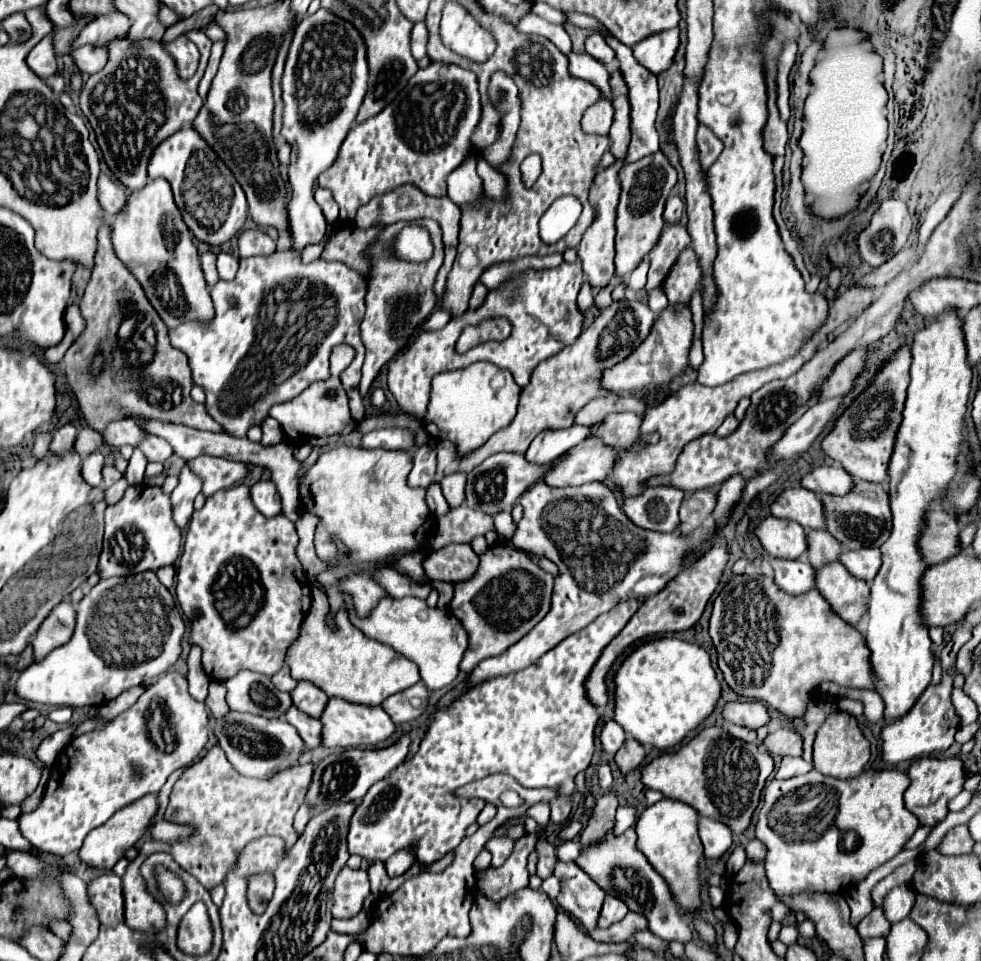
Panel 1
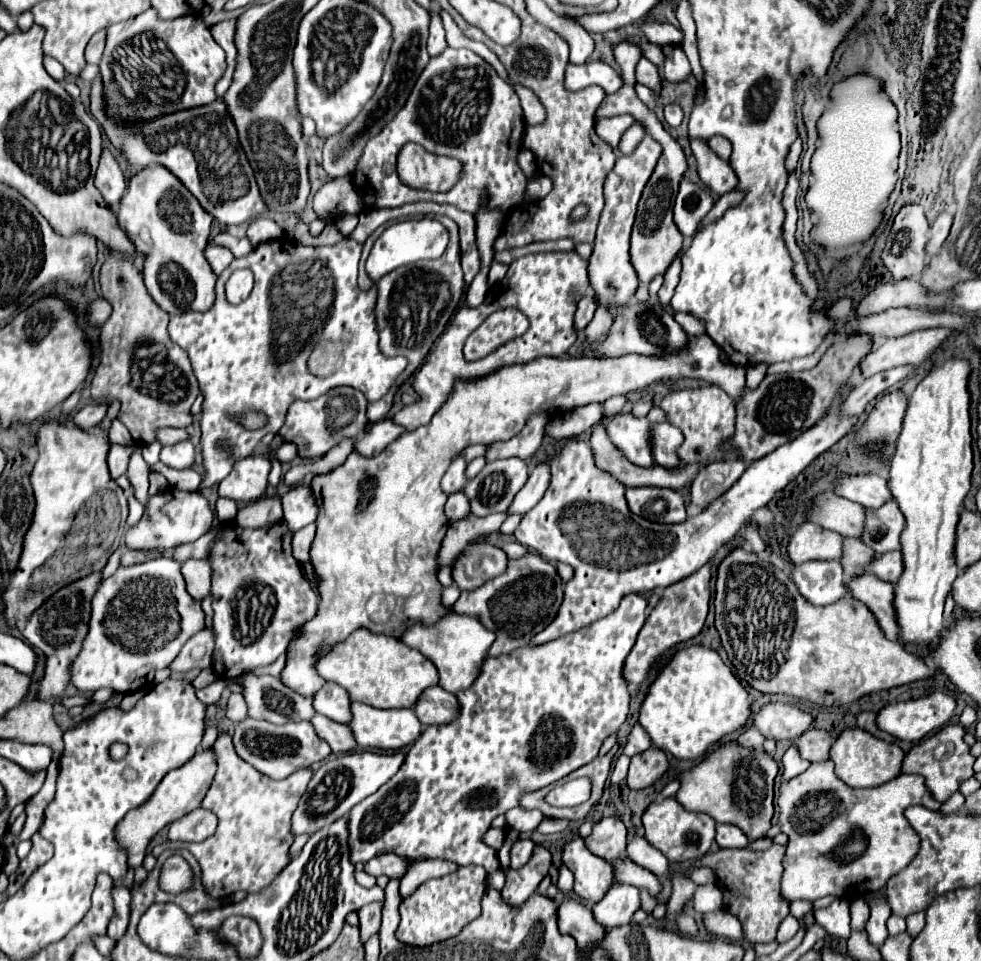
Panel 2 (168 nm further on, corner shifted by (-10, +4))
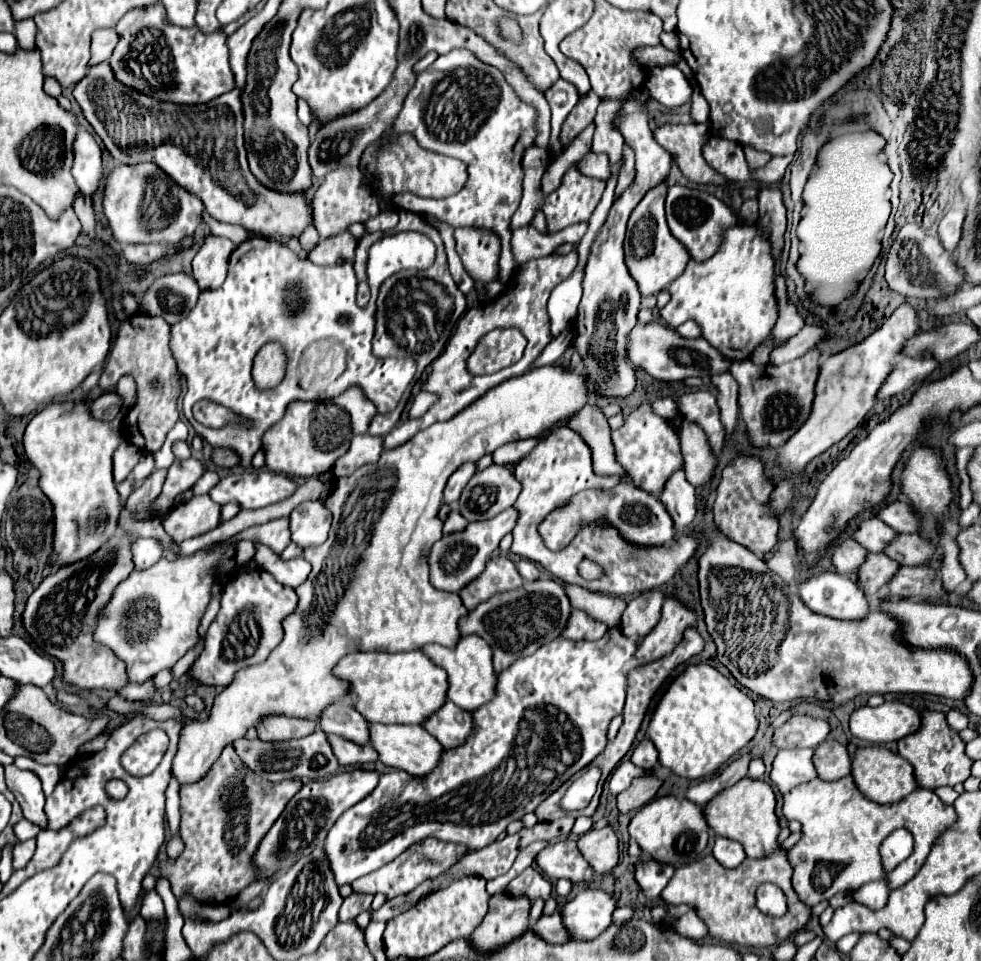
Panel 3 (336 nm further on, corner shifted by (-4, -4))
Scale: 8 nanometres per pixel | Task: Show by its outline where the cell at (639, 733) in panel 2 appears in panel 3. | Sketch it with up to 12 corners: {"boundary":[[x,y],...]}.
{"boundary":[[644,738],[630,756],[642,768],[658,764],[654,744]]}

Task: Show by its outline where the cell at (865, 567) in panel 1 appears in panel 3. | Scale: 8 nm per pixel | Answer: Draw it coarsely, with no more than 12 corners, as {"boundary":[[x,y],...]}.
{"boundary":[[900,566],[894,598],[940,598],[942,582],[924,566]]}

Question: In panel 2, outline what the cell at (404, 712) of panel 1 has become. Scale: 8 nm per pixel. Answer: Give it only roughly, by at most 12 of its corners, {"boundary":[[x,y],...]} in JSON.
{"boundary":[[432,686],[414,712],[424,726],[450,724],[458,718],[458,700]]}

